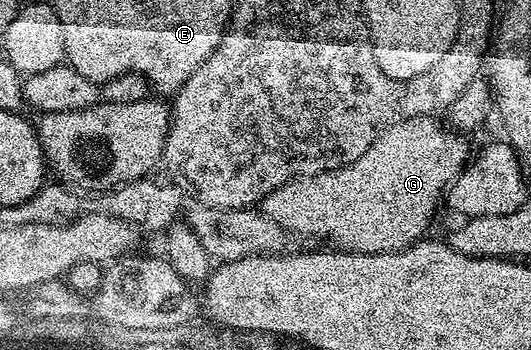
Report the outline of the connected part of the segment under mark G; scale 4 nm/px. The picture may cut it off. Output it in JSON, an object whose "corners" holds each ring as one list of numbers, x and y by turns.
{"corners":[[438,117,429,118,410,118,404,122,398,122,396,126,389,127,383,135,369,148,369,152,365,152,365,156,361,156,353,164,342,166,339,170,330,170,324,174,317,176,309,176,308,178,296,178,294,182,286,182,281,188,277,188,273,193,268,194,261,203,261,210,267,217,271,218,281,229,287,231,288,235,295,236,300,234,303,238,324,238,327,242,332,242,332,247,338,248,343,252,354,252,357,254,388,254,394,250,404,250,413,245,414,242,420,241,424,237,423,234,427,230,427,225,431,222,431,217,435,214,435,209,441,206,441,199,444,197,445,191,463,171,463,167,469,162,469,154,467,156,468,140,462,133,456,132,454,129,445,127,439,123]]}

